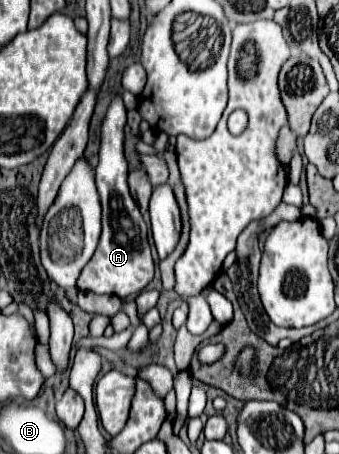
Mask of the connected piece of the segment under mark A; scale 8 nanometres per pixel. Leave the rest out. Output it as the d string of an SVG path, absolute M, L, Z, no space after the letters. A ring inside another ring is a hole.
M116 95L108 105L108 111L100 129L100 153L96 165L96 189L102 203L102 237L94 257L86 263L78 277L78 289L92 293L110 293L128 297L142 291L154 277L154 261L148 245L148 227L134 205L128 191L128 163L124 159L124 125L126 109L122 97Z

